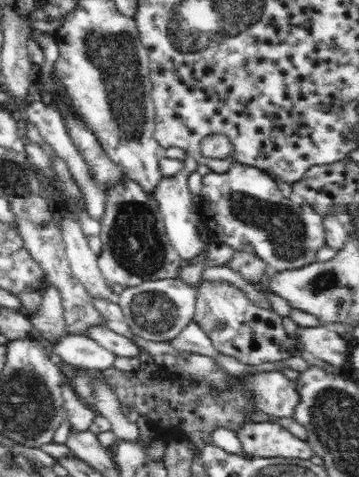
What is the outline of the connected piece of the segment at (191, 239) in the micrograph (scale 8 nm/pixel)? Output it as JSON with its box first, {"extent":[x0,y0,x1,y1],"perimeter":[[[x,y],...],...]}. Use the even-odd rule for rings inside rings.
{"extent":[151,153,206,264],"perimeter":[[[186,153],[184,169],[180,173],[176,173],[176,175],[163,175],[162,173],[158,185],[154,187],[154,191],[151,194],[153,199],[158,203],[160,212],[162,213],[168,239],[172,247],[184,259],[185,264],[200,261],[202,252],[206,250],[206,245],[201,240],[197,230],[198,224],[201,221],[200,215],[195,213],[196,204],[193,202],[191,192],[187,185],[190,173],[197,171],[197,168],[198,163],[192,156]]]}

